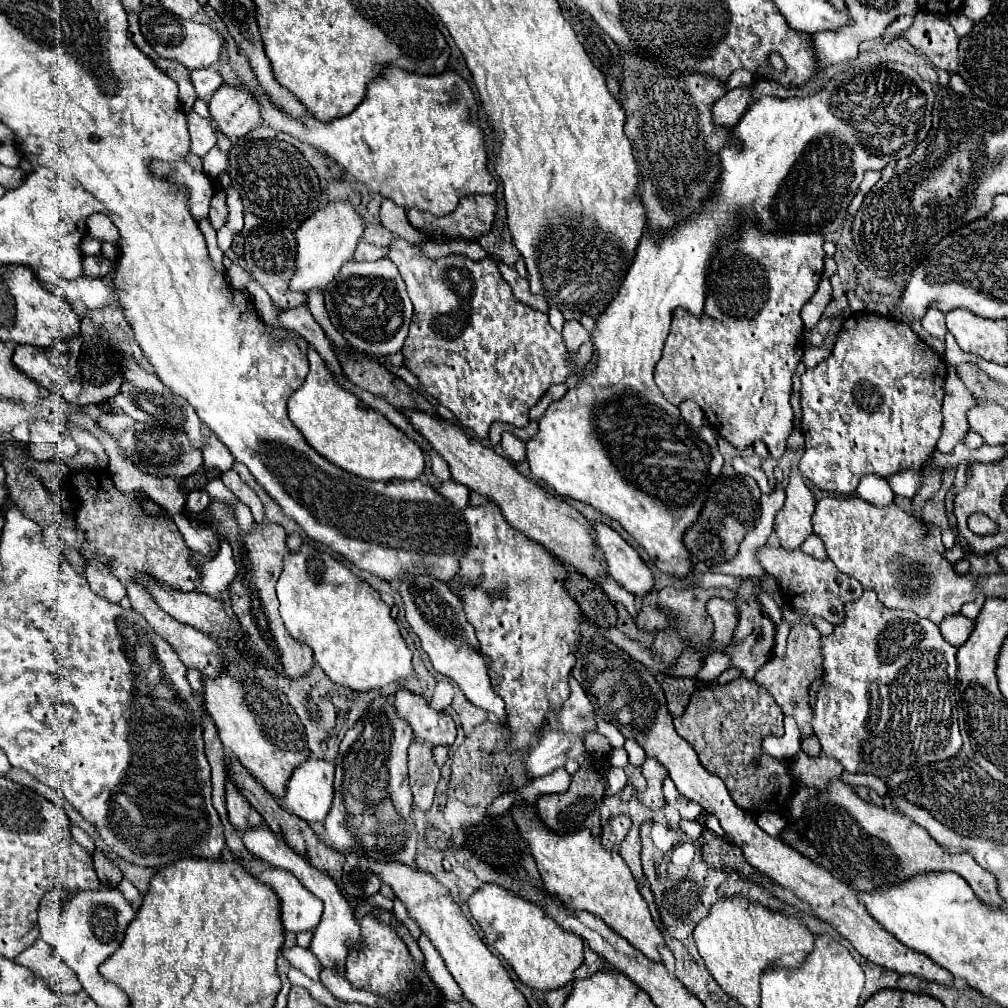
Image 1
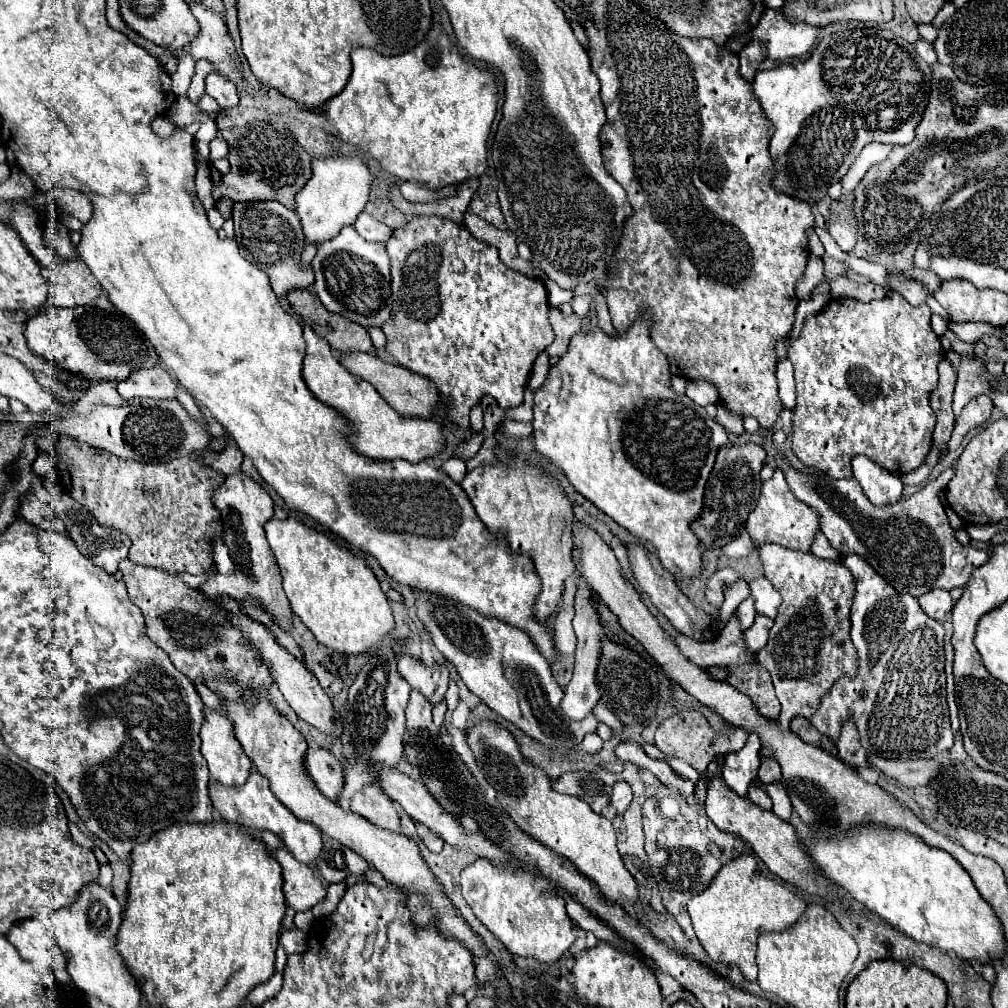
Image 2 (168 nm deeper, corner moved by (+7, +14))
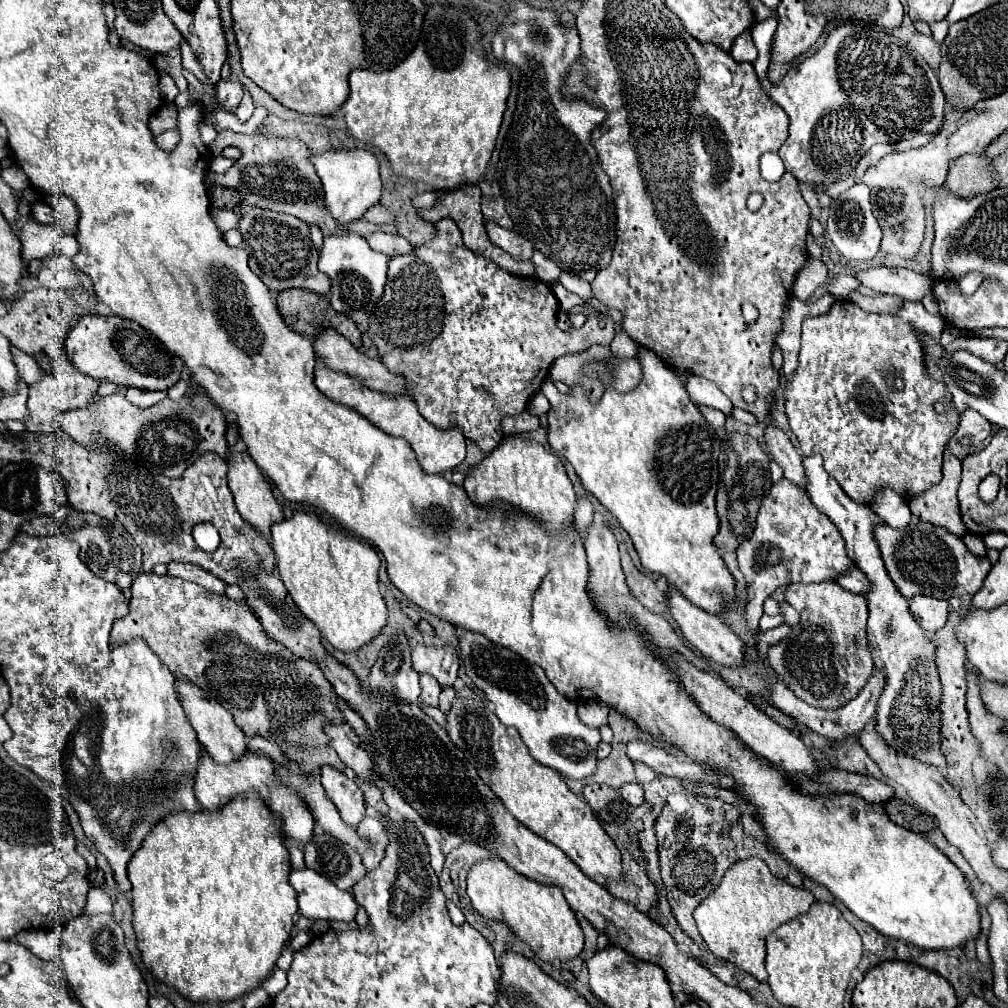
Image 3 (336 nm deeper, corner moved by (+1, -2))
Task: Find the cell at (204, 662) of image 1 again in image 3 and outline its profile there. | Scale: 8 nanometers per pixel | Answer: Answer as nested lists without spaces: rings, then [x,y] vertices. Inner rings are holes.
[[[139,574],[131,586],[131,594],[131,612],[115,622],[111,638],[121,644],[139,634],[163,660],[163,664],[167,664],[175,678],[187,678],[215,702],[223,704],[247,736],[259,734],[279,746],[295,742],[315,748],[327,744],[327,736],[323,734],[325,720],[343,722],[343,716],[335,706],[335,692],[331,696],[331,684],[319,668],[309,660],[297,658],[283,648],[283,644],[269,638],[251,608],[233,602],[227,596],[211,596],[211,592],[199,588],[197,584],[173,578],[169,574]]]

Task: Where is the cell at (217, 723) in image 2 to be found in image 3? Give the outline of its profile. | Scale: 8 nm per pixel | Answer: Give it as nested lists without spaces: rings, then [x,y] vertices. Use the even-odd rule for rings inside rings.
[[[177,680],[177,692],[179,692],[181,704],[189,716],[189,722],[197,732],[197,740],[201,742],[203,750],[211,756],[211,760],[215,764],[231,764],[247,752],[243,730],[233,722],[233,716],[221,708],[221,704],[203,696],[203,692],[199,692],[193,684],[187,684],[187,680]]]

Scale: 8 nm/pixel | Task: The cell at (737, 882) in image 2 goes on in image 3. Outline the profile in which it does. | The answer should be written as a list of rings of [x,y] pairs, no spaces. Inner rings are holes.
[[[761,858],[735,862],[723,876],[719,888],[693,912],[699,934],[715,958],[733,962],[737,968],[767,982],[765,938],[785,922],[805,914],[815,902],[813,894],[775,878]]]

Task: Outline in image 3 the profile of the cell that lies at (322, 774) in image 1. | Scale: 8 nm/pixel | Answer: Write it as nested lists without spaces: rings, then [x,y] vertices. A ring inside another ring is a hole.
[[[323,766],[321,784],[331,802],[337,806],[341,818],[351,826],[357,826],[365,816],[365,802],[355,780],[347,778],[345,772],[335,770],[333,766]]]

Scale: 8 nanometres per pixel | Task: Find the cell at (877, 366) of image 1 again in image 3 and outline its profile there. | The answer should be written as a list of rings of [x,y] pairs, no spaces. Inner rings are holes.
[[[837,300],[829,314],[803,322],[799,366],[785,388],[785,412],[801,452],[805,456],[819,454],[827,474],[837,480],[851,500],[869,504],[879,486],[911,498],[941,480],[943,450],[955,434],[959,410],[951,406],[951,412],[939,416],[933,408],[937,400],[947,400],[949,404],[951,394],[945,384],[927,376],[923,334],[939,342],[943,330],[945,320],[941,316],[927,314],[923,304],[907,302],[903,302],[897,314],[867,314],[849,300]]]

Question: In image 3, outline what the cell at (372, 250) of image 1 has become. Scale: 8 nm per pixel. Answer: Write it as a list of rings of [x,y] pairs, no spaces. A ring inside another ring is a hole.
[[[373,232],[371,236],[367,236],[367,242],[373,250],[387,254],[389,258],[393,256],[401,256],[413,250],[413,246],[399,234],[387,234],[387,232]]]

